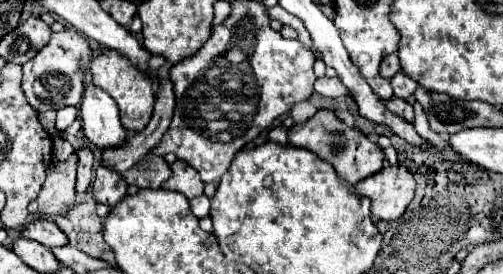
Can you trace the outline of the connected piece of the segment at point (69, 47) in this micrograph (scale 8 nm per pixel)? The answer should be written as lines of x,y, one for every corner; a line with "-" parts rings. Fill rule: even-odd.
76,30
54,32
52,40
32,60
24,64
22,90
26,98
38,112
44,112
50,108
58,110
62,106
78,106
84,92
84,72
90,60
92,60
92,48
82,34
78,34
-
58,74
66,78
58,78

